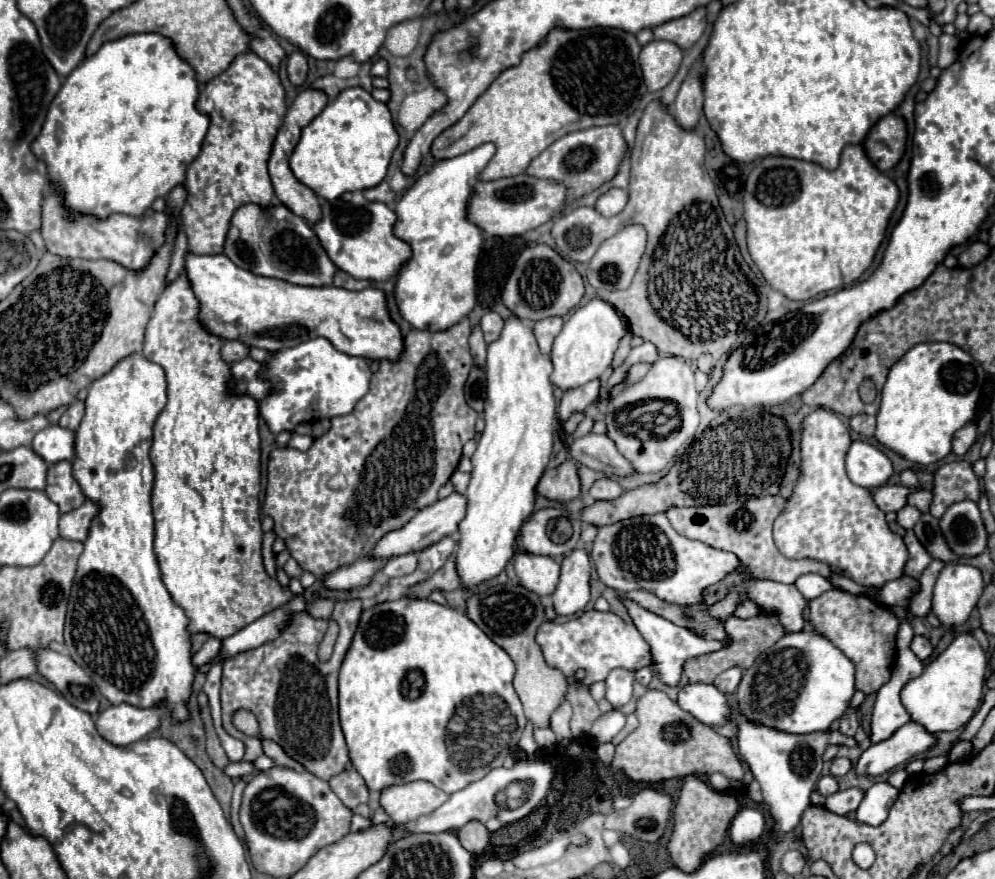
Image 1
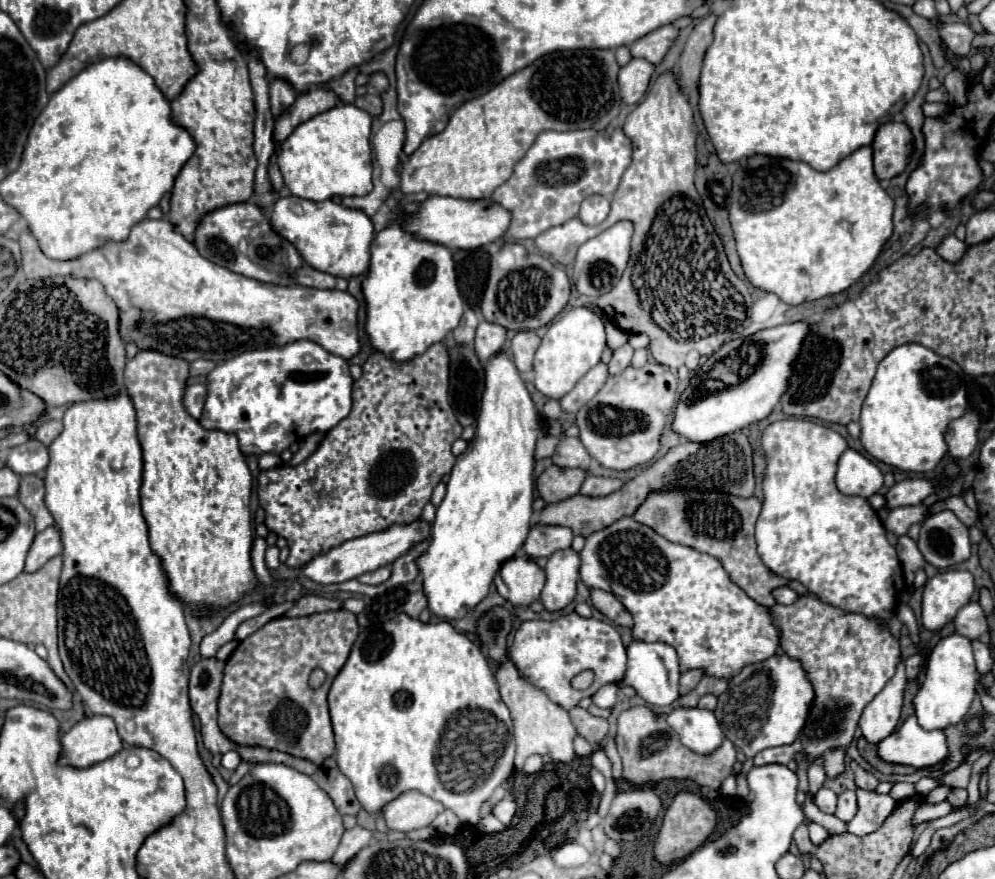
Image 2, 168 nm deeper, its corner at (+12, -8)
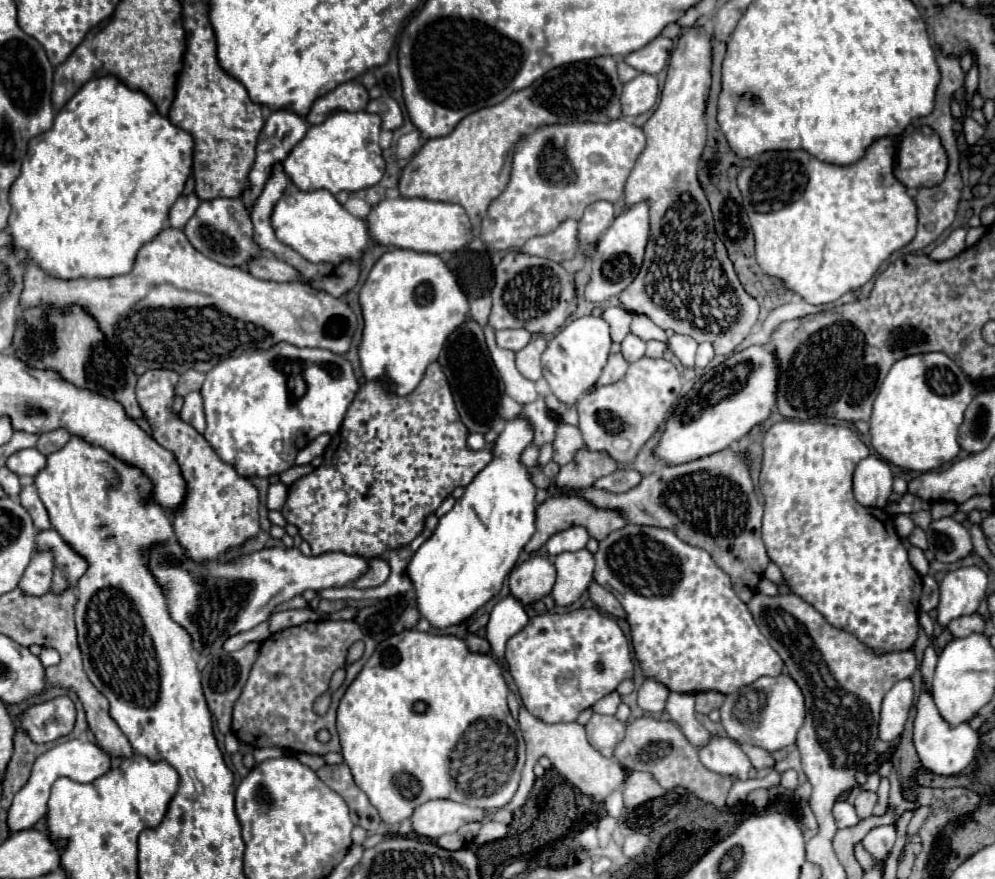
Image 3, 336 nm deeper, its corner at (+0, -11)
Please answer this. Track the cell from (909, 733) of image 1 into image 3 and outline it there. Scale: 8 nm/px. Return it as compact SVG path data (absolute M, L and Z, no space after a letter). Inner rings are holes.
M923 683L921 695L917 699L917 717L915 717L915 749L917 749L921 765L937 775L957 775L975 759L977 747L979 747L977 731L971 729L969 723L961 723L955 729L951 729L941 719L937 707L933 703L933 695L927 689L927 685Z

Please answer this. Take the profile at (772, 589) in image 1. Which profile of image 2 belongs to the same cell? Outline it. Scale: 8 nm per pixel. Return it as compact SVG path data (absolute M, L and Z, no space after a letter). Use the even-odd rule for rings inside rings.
M621 518L587 536L585 548L581 550L581 580L585 586L607 590L623 602L627 612L633 616L631 634L635 640L673 646L679 656L681 672L703 670L707 676L731 680L745 666L771 658L779 648L779 632L775 632L767 608L751 600L739 586L735 586L719 560L689 546L673 544L659 536L653 528L631 518Z

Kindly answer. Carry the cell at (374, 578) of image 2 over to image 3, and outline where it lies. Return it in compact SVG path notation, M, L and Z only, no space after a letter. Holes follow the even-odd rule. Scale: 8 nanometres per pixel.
M375 557L371 559L371 567L369 567L369 573L365 573L361 579L357 579L353 585L357 589L369 589L369 587L379 587L383 585L391 575L391 567L387 561Z

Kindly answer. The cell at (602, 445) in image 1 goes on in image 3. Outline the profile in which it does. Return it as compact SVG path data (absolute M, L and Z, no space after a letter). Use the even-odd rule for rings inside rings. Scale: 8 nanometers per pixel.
M561 423L557 429L557 437L553 441L553 449L553 461L557 461L559 465L567 465L571 459L575 459L577 451L585 449L581 431L577 427Z

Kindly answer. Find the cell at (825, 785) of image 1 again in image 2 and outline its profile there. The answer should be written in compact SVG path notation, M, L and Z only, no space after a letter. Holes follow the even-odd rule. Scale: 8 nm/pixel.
M821 788L815 796L815 804L825 812L825 814L833 814L835 806L837 806L837 794L829 792L829 788Z

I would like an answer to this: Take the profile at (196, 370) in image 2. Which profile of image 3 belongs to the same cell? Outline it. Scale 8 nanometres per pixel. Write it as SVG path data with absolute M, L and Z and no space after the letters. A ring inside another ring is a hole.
M185 371L179 379L177 395L187 395L191 391L199 391L199 387L203 385L203 379L205 379L203 371Z

